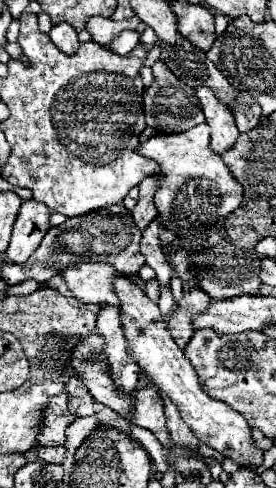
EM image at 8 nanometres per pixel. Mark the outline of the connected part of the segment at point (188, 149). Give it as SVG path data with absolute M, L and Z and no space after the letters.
M206 124L194 126L178 134L158 132L150 140L140 142L136 146L136 152L146 158L152 158L158 164L158 174L162 176L162 182L154 194L158 220L166 230L170 230L182 240L194 240L206 234L206 230L210 230L220 218L226 218L230 212L234 212L234 208L238 208L238 204L242 204L242 186L230 176L230 170L226 168L224 160L218 154L210 152L210 128L206 128Z

